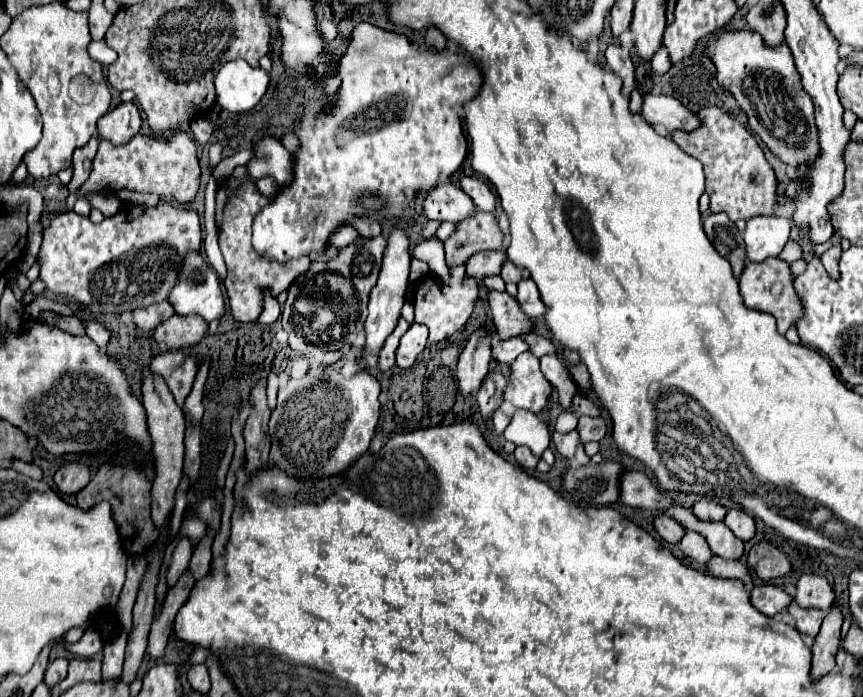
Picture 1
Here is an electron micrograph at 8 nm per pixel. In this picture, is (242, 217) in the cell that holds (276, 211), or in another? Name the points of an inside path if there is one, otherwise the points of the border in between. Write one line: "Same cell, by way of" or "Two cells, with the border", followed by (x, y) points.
Two cells, with the border (272, 200), (254, 219), (253, 235), (251, 238), (254, 249), (260, 255), (280, 263), (303, 256), (312, 257)

